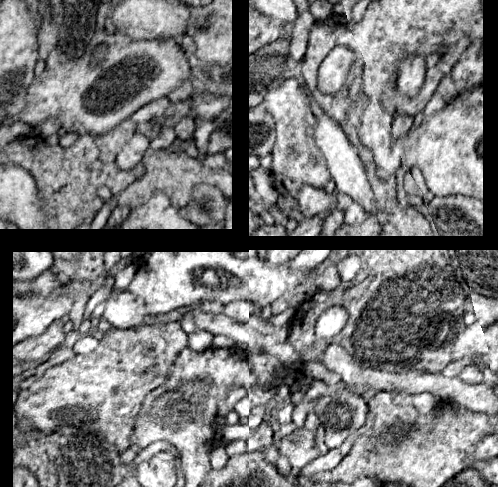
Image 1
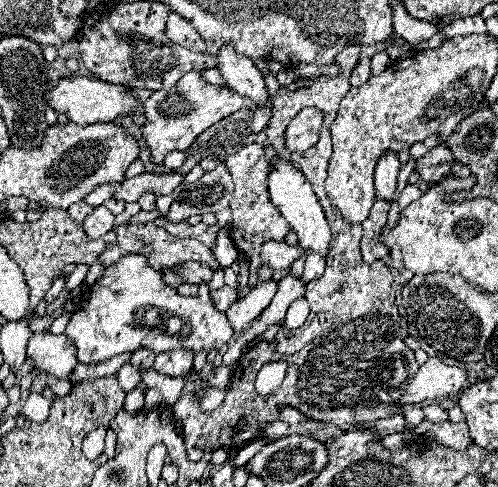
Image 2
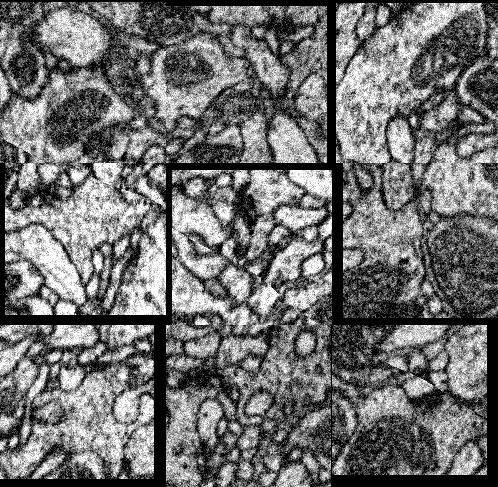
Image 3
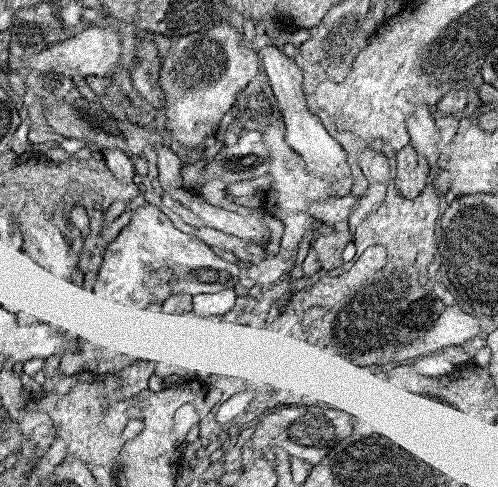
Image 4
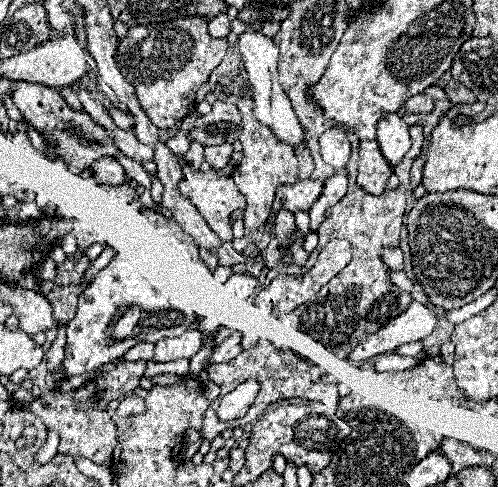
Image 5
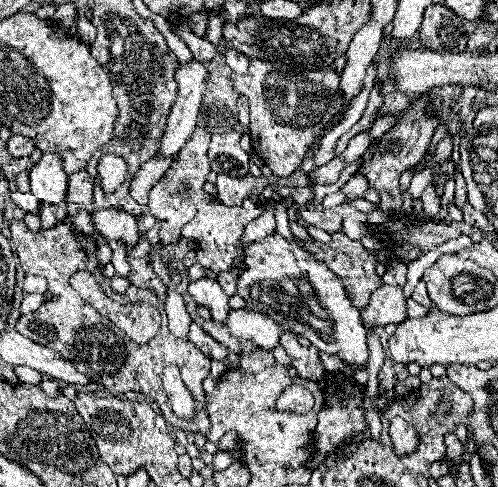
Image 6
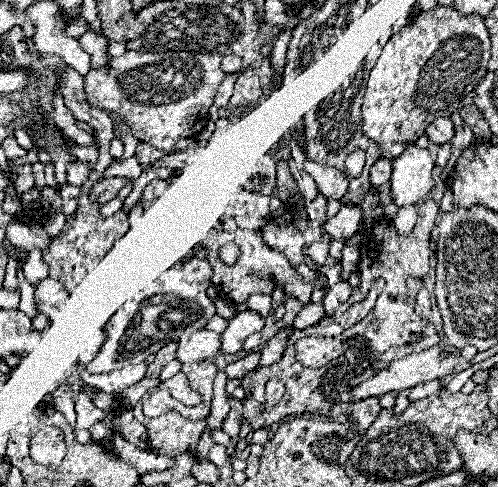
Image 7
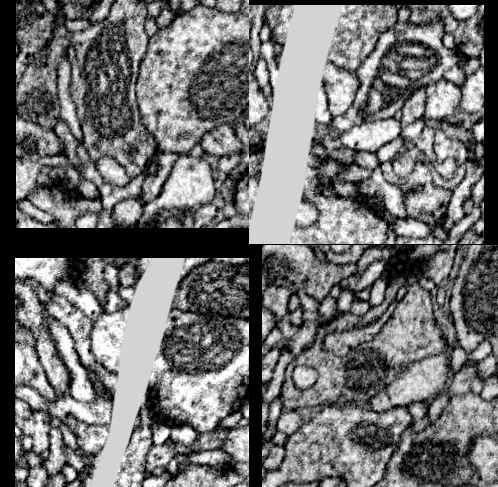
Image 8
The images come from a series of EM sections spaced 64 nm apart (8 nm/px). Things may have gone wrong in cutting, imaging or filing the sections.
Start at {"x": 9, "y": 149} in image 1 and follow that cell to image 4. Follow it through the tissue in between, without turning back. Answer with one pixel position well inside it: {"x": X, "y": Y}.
{"x": 57, "y": 185}

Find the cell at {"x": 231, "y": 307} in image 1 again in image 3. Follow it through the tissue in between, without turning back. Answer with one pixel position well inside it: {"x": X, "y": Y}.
{"x": 209, "y": 346}

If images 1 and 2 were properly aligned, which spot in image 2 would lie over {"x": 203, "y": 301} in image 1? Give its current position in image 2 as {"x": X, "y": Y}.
{"x": 142, "y": 347}

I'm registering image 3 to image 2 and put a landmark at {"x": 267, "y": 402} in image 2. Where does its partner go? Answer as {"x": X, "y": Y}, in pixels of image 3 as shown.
{"x": 307, "y": 366}

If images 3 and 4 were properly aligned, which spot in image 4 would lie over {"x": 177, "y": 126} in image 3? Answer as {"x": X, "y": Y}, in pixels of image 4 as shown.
{"x": 197, "y": 132}

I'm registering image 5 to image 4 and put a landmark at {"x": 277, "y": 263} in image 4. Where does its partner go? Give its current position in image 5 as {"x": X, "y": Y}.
{"x": 241, "y": 248}

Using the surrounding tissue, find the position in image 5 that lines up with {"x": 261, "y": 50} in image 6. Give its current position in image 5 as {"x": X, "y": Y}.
{"x": 194, "y": 13}

